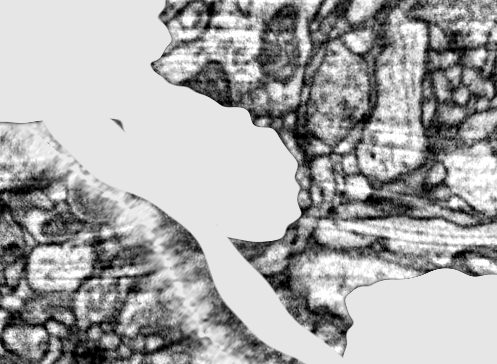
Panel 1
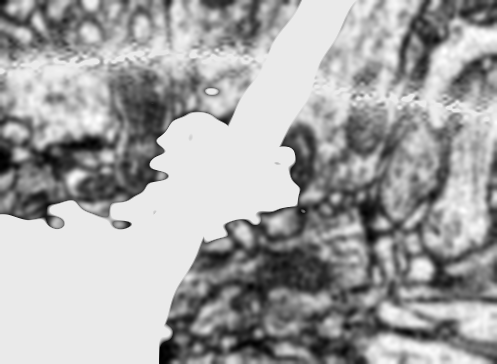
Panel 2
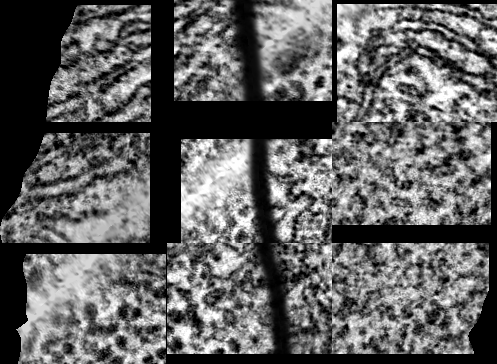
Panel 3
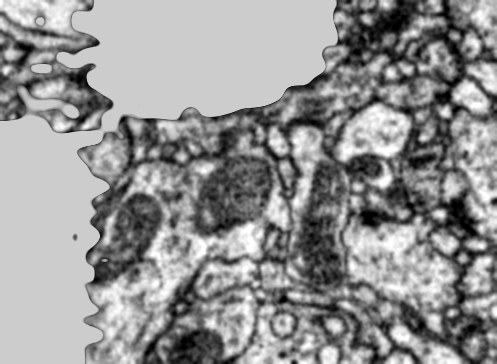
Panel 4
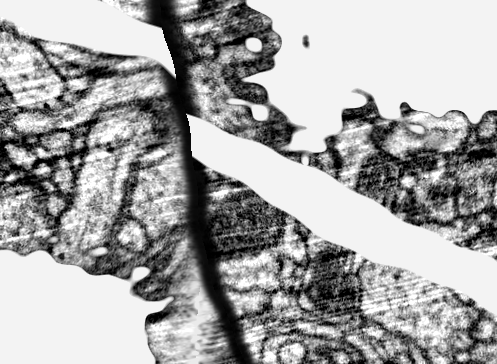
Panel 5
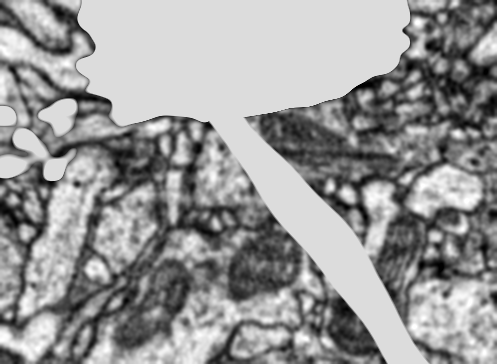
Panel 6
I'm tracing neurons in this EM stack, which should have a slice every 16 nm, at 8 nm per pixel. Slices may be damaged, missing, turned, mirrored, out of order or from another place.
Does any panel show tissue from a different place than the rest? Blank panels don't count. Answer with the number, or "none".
3

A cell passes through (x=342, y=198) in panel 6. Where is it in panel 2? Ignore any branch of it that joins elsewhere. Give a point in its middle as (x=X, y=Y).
(x=243, y=235)

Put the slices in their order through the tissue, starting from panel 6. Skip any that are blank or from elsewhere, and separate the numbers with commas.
6, 5, 4, 2, 1

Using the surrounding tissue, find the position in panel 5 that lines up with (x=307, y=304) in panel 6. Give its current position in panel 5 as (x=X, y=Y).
(x=287, y=267)

